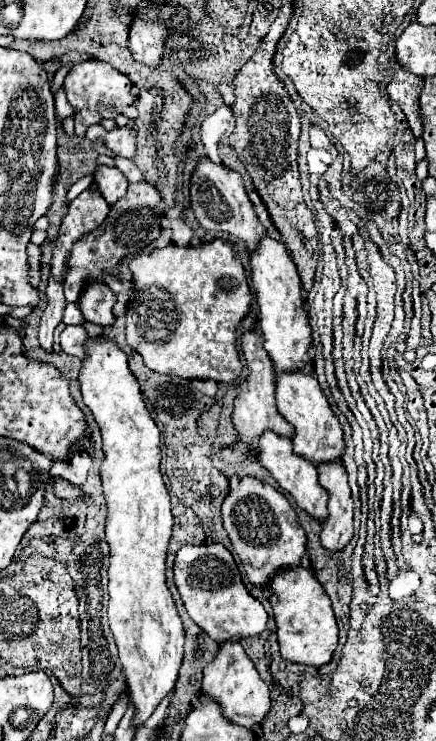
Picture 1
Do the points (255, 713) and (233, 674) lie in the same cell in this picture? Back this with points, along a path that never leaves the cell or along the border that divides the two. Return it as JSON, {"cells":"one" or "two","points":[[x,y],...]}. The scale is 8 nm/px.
{"cells":"one","points":[[257,690]]}

